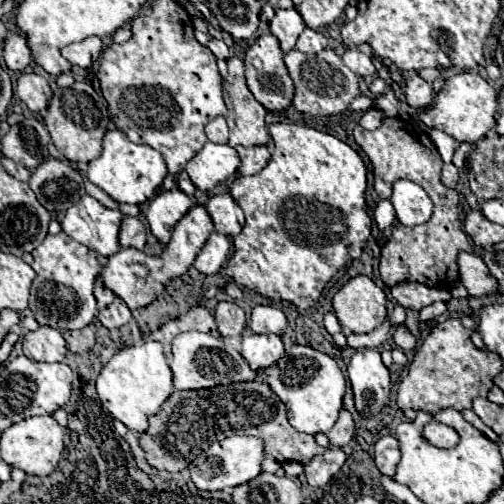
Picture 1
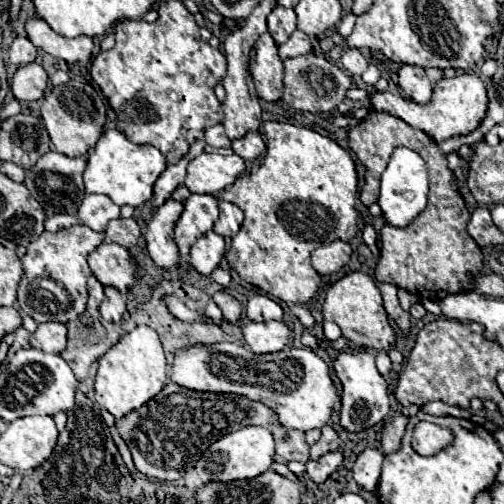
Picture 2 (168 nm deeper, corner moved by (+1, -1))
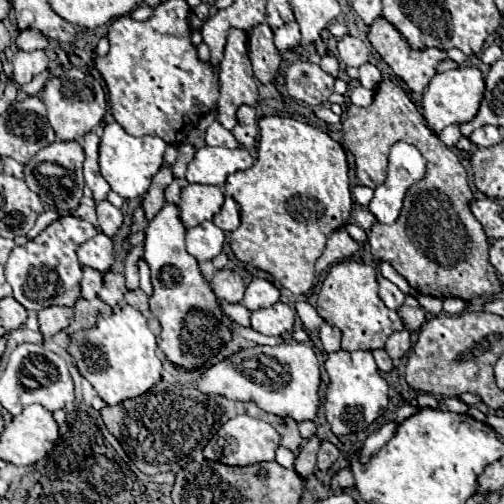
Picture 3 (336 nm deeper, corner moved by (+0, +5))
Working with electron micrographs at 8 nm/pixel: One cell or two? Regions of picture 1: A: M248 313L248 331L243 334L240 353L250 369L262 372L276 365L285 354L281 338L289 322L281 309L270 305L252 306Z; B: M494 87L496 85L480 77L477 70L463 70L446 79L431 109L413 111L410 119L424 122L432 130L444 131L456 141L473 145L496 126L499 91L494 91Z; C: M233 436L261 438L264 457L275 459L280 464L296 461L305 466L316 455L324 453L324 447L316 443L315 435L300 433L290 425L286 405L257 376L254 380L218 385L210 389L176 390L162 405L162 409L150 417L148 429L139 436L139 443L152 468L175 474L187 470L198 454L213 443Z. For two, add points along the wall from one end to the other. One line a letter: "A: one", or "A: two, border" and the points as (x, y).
A: two, border (248, 331), (257, 333), (272, 332), (280, 336)
B: one
C: one

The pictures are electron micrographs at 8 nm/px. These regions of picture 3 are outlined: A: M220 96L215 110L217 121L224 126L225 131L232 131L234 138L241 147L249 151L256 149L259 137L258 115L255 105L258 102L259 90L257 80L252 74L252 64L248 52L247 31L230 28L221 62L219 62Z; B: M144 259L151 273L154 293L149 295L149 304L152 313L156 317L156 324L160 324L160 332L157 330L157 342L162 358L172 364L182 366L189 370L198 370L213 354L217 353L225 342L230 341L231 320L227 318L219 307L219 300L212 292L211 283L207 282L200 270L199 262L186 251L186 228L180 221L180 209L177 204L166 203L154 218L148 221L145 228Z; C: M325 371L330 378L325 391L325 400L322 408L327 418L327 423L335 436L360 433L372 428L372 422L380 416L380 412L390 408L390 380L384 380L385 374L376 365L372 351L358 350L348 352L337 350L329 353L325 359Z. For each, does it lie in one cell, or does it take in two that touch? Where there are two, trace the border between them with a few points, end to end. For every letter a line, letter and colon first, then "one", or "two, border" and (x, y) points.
A: two, border (254, 107), (245, 104), (236, 112), (237, 122), (232, 130)
B: one
C: one

